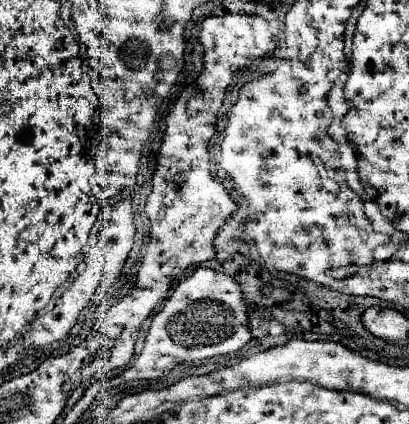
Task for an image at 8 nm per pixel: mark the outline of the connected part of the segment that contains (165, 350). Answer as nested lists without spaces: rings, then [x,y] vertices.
[[[199,267],[193,275],[177,285],[165,307],[153,315],[141,353],[133,365],[117,377],[117,381],[127,383],[135,379],[159,379],[177,363],[235,353],[247,345],[249,339],[251,331],[247,327],[247,305],[243,301],[241,287],[225,273]]]

